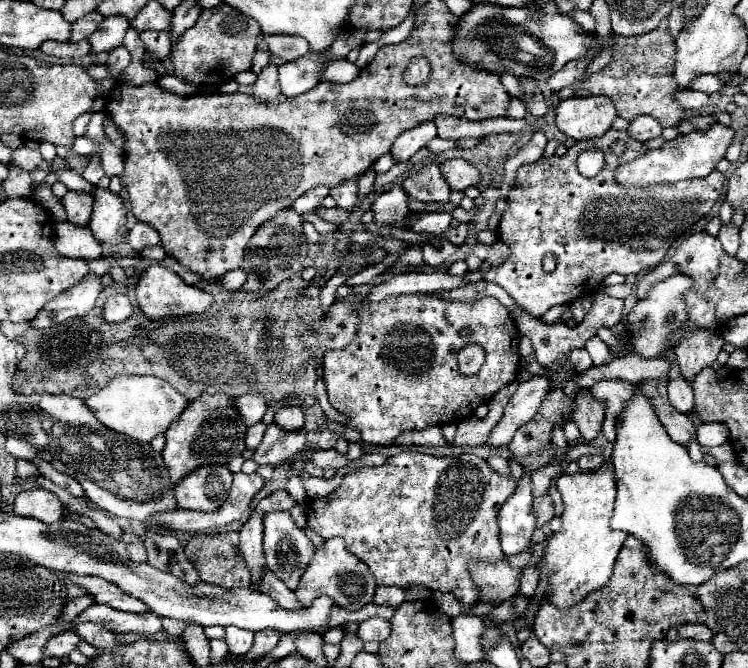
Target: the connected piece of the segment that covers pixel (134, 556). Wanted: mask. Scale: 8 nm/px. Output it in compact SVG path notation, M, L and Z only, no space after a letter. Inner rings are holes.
M129 543L129 545L127 545L127 553L129 553L129 559L131 559L131 561L135 561L135 563L147 561L147 553L145 553L145 547L143 547L143 545Z

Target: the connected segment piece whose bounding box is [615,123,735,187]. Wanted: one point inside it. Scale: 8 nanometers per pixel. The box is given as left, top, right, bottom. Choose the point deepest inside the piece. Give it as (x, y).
(693, 155)

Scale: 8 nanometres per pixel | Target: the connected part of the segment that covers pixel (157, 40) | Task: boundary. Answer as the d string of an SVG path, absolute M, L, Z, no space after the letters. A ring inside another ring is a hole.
M143 31L143 35L139 35L141 41L145 43L145 49L149 53L153 53L157 59L167 59L171 53L171 37L169 31Z

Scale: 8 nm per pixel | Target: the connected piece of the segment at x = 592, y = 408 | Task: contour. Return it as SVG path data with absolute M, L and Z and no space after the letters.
M581 391L581 393L577 393L575 403L577 403L577 409L573 413L573 421L577 423L581 437L585 441L593 441L603 427L605 401L595 399L589 391Z

